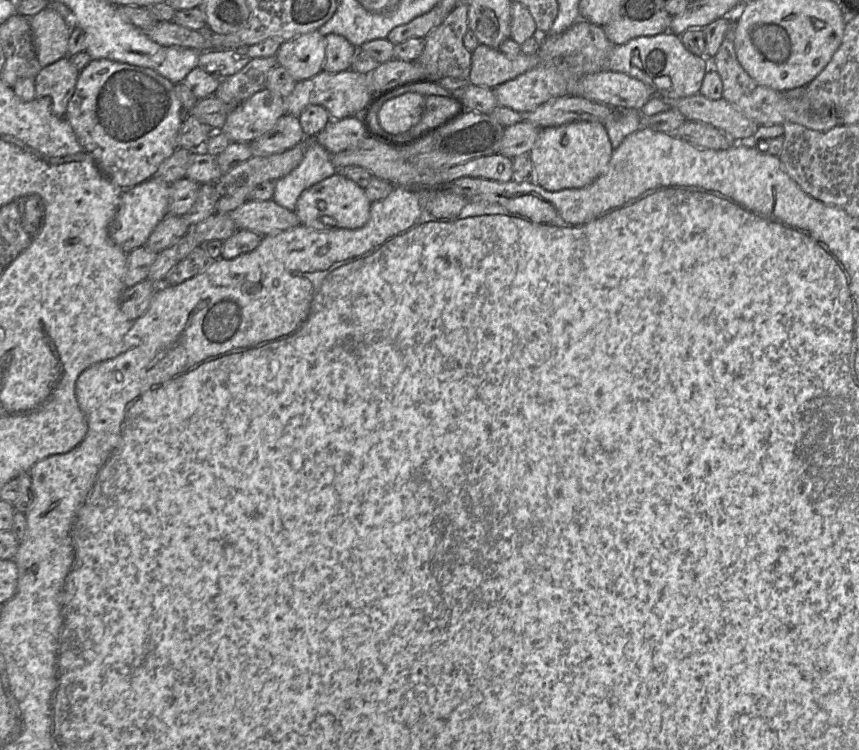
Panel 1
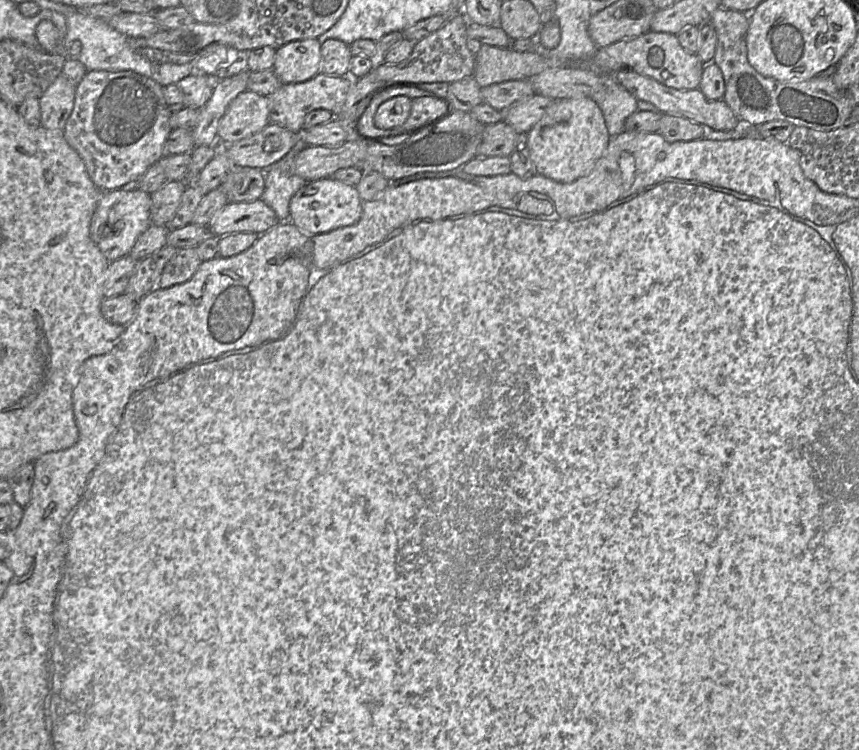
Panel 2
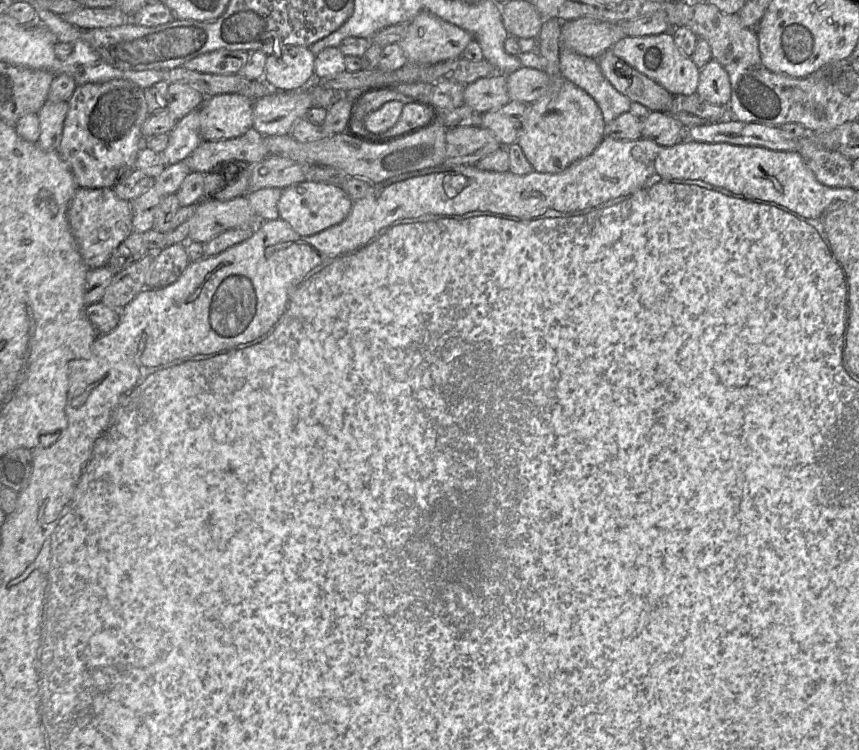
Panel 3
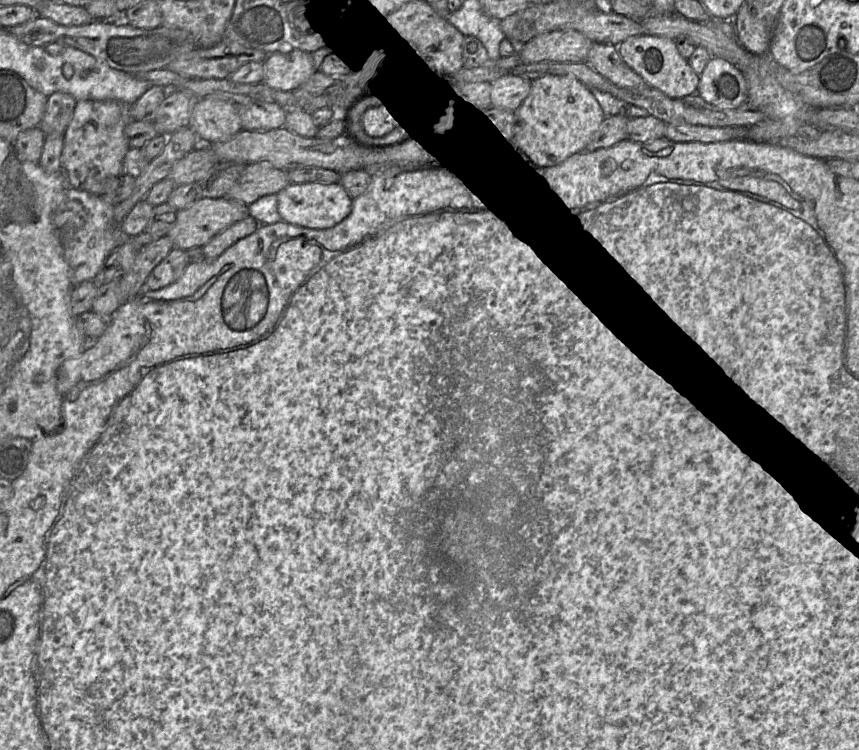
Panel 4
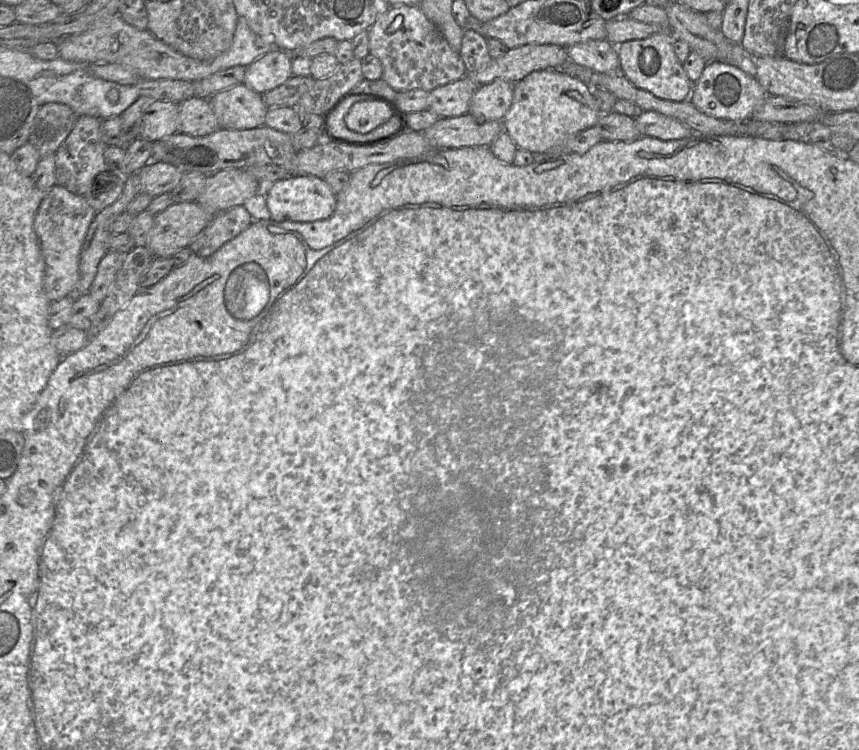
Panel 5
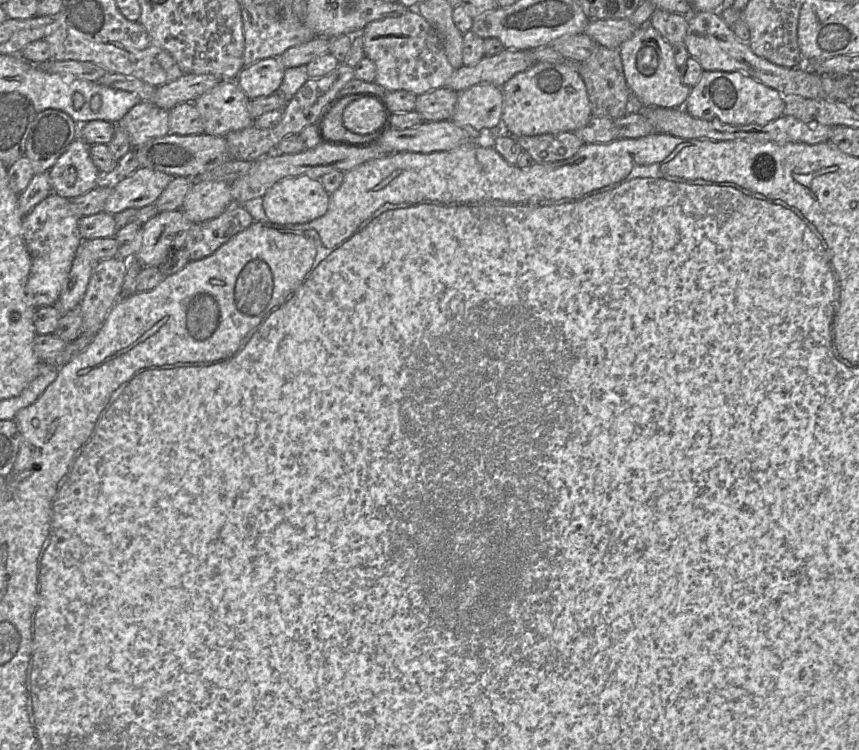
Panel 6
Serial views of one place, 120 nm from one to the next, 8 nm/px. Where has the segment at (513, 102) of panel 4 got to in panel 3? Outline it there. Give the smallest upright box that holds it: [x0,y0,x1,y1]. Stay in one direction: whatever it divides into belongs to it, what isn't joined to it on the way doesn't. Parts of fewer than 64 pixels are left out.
[507,67,550,104]

